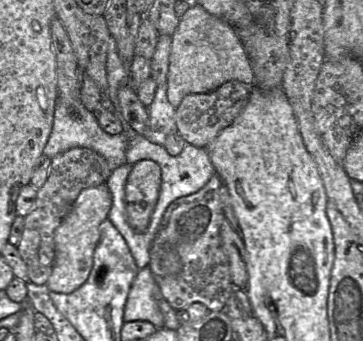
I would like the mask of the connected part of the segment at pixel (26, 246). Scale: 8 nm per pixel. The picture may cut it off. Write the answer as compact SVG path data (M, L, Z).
M83 147L69 149L51 159L45 184L38 189L32 210L24 217L24 229L17 249L27 269L29 281L47 285L55 259L54 233L84 189L105 184L112 170L97 152Z

